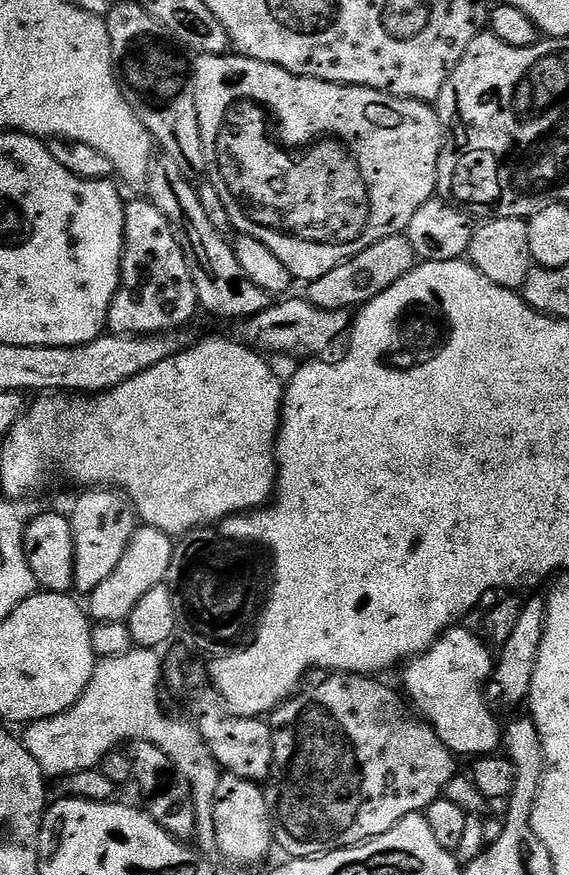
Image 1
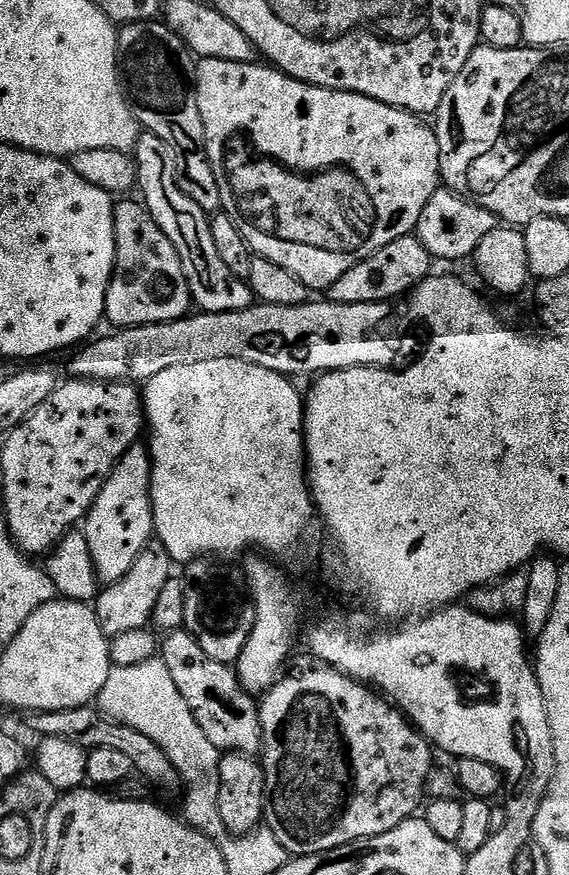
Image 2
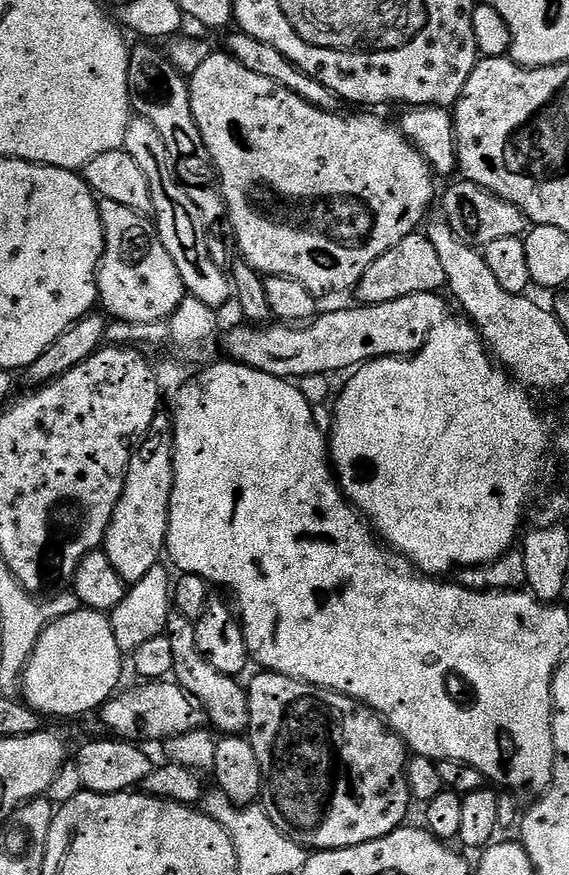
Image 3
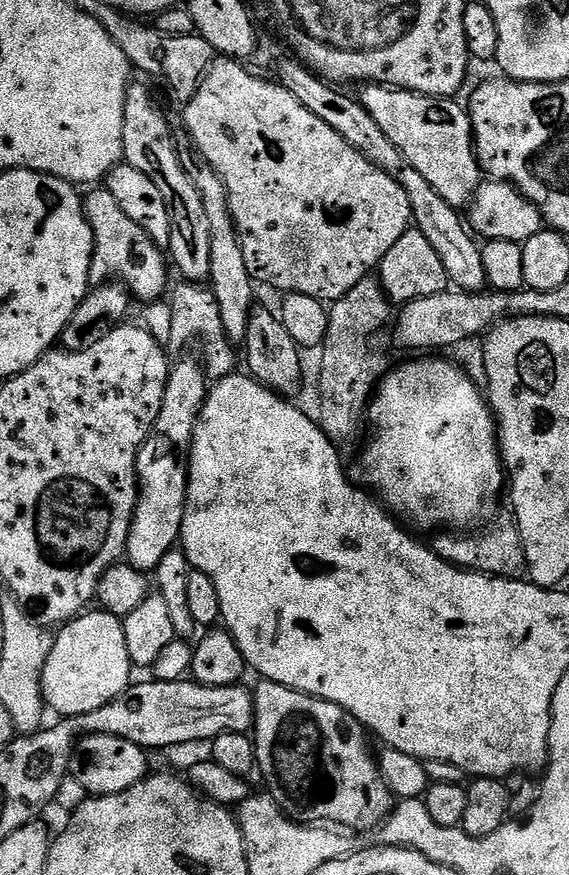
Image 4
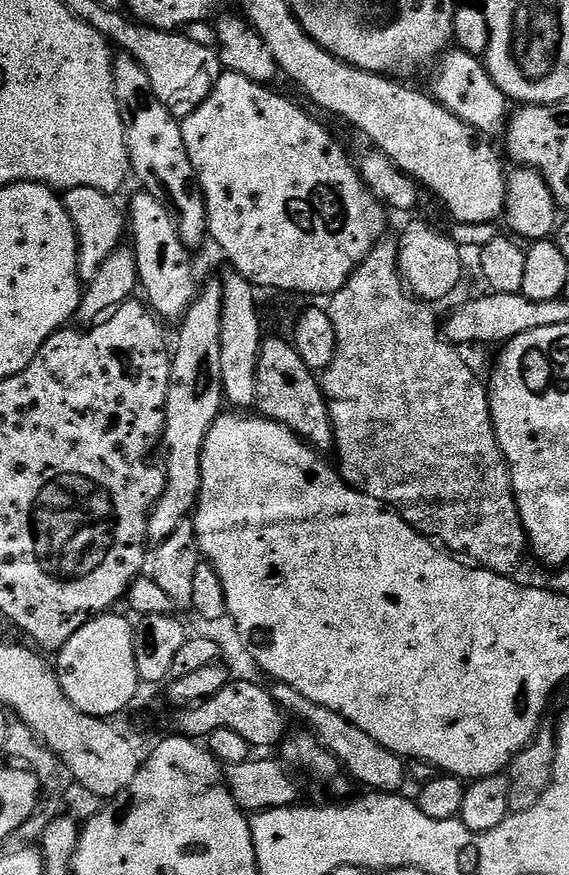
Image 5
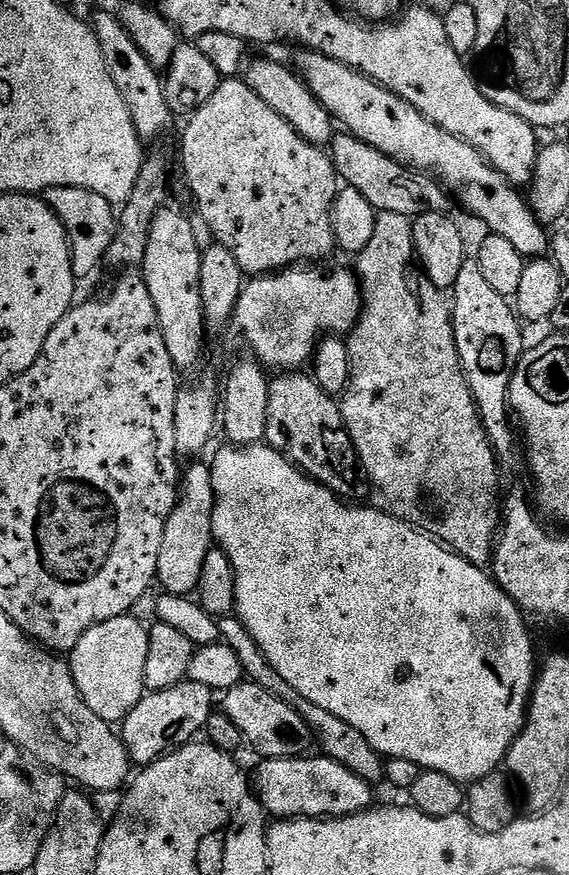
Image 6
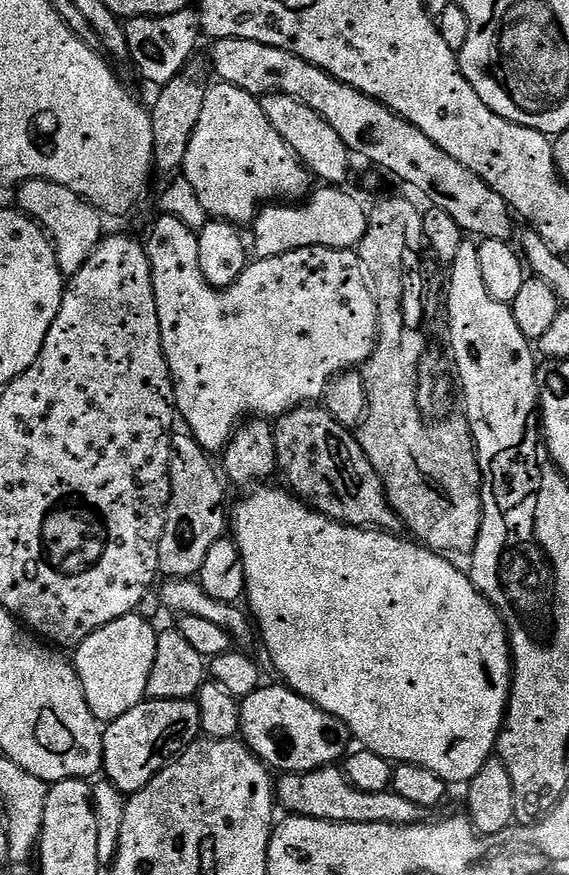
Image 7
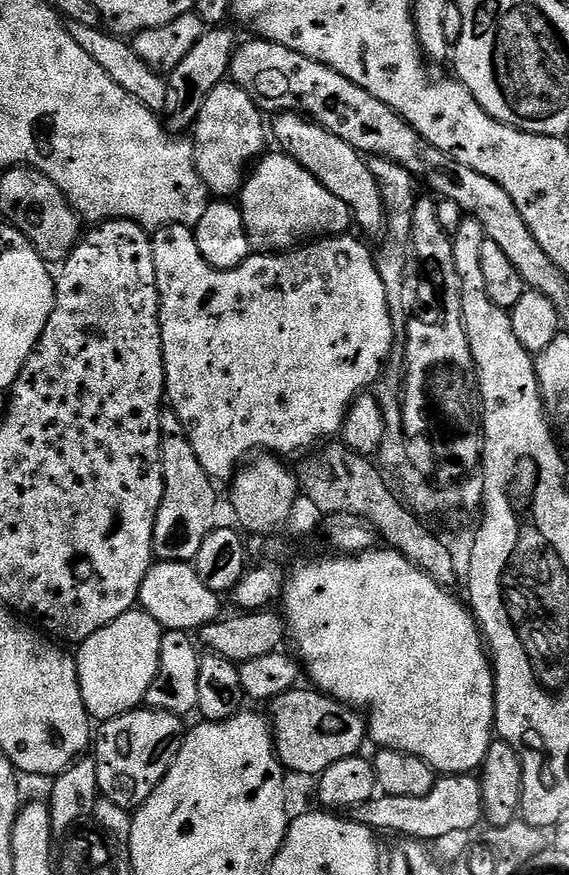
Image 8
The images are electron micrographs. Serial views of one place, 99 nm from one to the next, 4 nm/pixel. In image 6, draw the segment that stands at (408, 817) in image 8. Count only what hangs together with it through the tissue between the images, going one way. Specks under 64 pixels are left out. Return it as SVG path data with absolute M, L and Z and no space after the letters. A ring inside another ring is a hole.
M305 754L290 758L264 758L254 772L254 791L260 807L269 817L280 820L318 820L337 816L352 816L373 807L373 785L354 770L346 770L323 754Z

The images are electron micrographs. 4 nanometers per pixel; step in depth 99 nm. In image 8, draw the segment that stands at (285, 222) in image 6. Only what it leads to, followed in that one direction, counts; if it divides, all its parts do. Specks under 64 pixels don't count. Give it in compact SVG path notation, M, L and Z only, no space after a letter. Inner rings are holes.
M225 82L219 84L214 90L210 90L210 94L200 111L200 117L196 119L194 125L194 133L196 132L194 147L196 150L196 169L200 175L200 180L213 197L232 198L244 187L246 169L250 162L255 161L265 151L266 120L264 124L264 119L266 116L262 109L253 102L250 94L246 94L246 90L242 90L237 84Z

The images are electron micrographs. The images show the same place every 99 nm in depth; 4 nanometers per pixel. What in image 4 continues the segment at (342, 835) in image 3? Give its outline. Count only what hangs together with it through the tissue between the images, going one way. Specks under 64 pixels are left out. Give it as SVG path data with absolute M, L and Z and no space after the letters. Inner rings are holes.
M261 679L259 683L260 685L254 688L254 699L256 701L256 723L254 725L256 767L259 775L264 775L264 784L268 787L265 788L267 795L271 796L274 803L280 807L280 811L289 820L294 820L301 826L339 826L341 829L351 830L353 833L364 832L367 828L379 829L392 814L394 797L391 790L386 786L386 782L380 777L380 766L377 757L374 755L374 748L372 752L371 746L368 745L370 736L364 725L357 722L345 708L338 706L334 702L326 702L322 698L299 692L293 688L287 688L278 682Z

